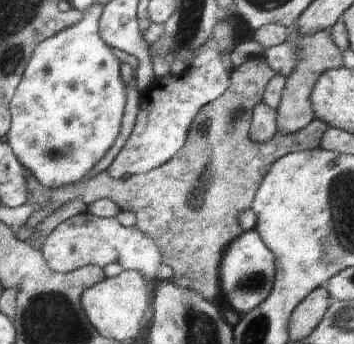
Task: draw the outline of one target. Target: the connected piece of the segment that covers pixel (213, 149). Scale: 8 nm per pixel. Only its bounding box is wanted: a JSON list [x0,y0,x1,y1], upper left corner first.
[25,57,329,301]

